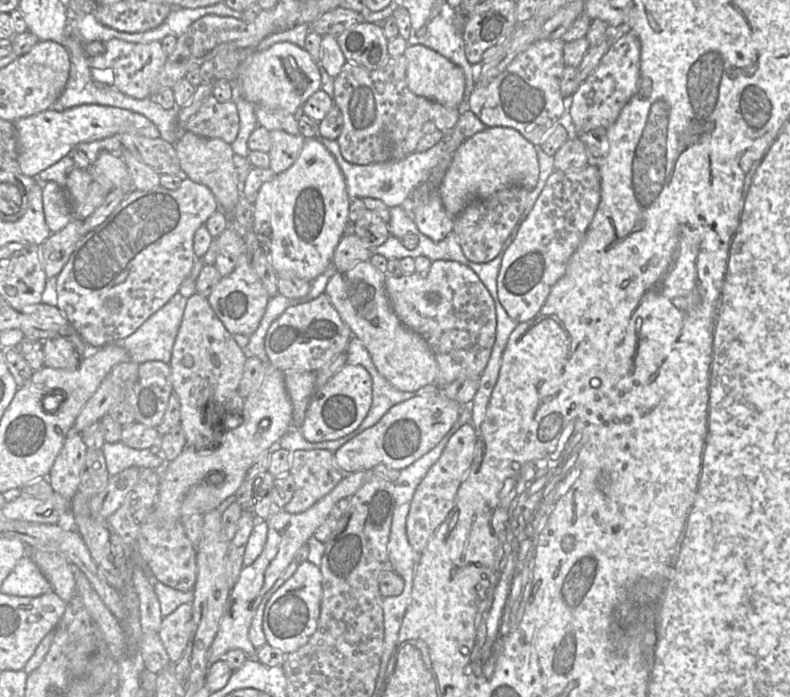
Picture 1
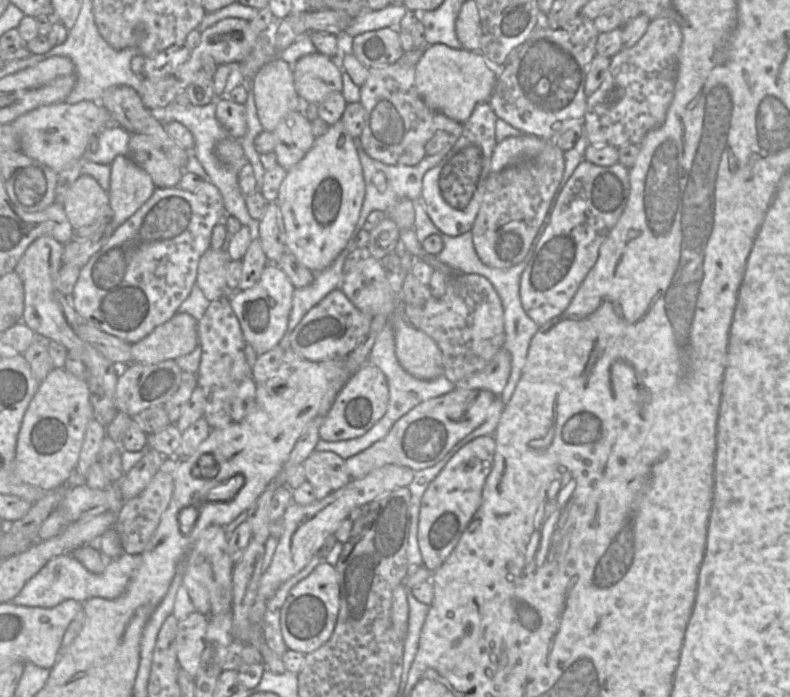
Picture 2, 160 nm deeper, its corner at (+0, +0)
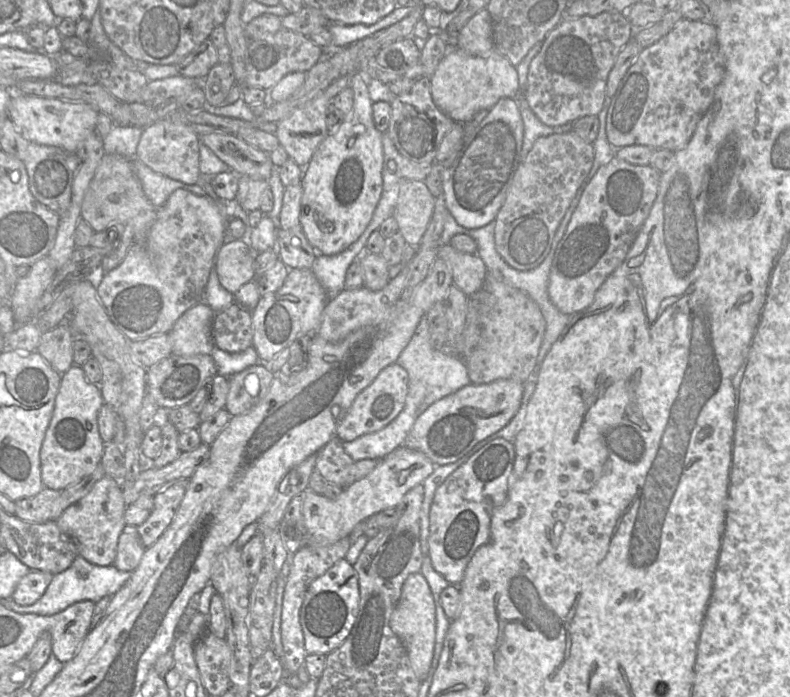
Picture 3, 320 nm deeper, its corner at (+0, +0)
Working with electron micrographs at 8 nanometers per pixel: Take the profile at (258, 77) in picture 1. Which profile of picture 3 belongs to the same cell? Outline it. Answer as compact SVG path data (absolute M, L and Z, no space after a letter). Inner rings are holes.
M350 75L353 109L336 132L327 136L304 167L299 226L319 255L334 255L354 243L366 230L383 190L383 137L373 120L373 101L365 78Z

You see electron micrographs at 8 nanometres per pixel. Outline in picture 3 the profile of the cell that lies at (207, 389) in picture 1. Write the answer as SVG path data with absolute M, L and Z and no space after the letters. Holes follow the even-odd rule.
M233 303L216 313L212 321L211 337L216 348L238 353L252 346L251 311Z

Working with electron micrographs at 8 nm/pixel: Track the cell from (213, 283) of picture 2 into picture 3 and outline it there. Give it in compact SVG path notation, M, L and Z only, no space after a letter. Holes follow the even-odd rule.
M224 236L224 243L217 251L214 270L223 288L234 294L242 285L250 282L256 274L255 252L240 239Z

